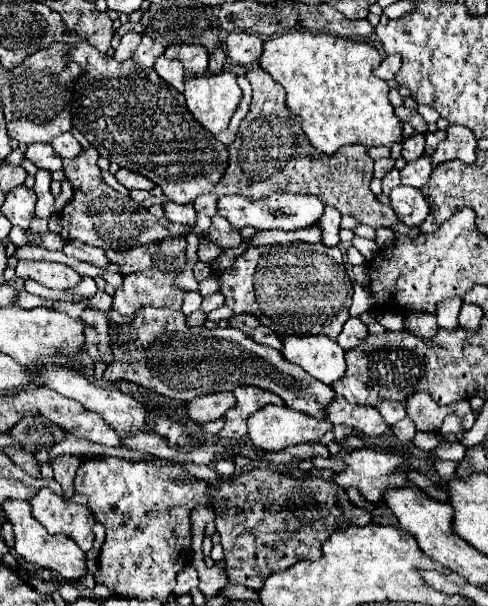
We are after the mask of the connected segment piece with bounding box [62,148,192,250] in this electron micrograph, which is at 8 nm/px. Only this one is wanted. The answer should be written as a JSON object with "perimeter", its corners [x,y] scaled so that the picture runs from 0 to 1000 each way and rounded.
{"perimeter":[[[197,244],[168,248],[156,261],[131,264],[131,287],[152,307],[148,333],[127,343],[127,393],[131,396],[156,393],[164,399],[201,406],[209,413],[262,413],[283,403],[328,399],[340,393],[381,389],[385,383],[393,383],[393,376],[381,376],[373,370],[352,370],[340,360],[320,363],[283,333],[217,307],[205,294],[205,277],[197,267],[201,267]]]}

